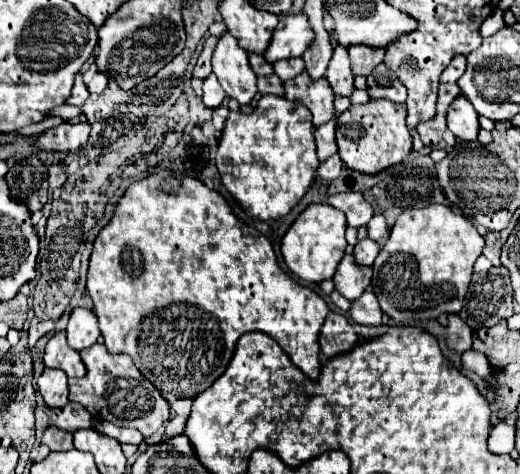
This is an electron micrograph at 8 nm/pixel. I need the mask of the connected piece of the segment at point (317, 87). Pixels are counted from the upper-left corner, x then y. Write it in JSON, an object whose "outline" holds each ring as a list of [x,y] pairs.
{"outline":[[[304,70],[300,76],[296,76],[292,80],[286,80],[284,90],[286,90],[288,100],[300,100],[312,112],[314,126],[320,126],[320,124],[328,122],[336,112],[334,106],[332,106],[334,92],[332,92],[330,84],[326,84],[324,76],[314,80]]]}

